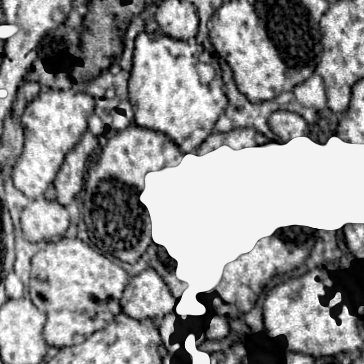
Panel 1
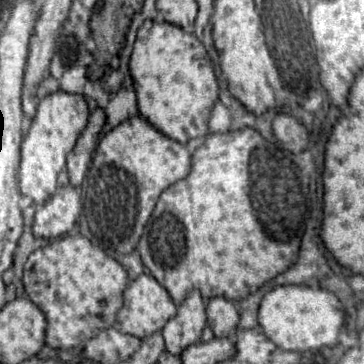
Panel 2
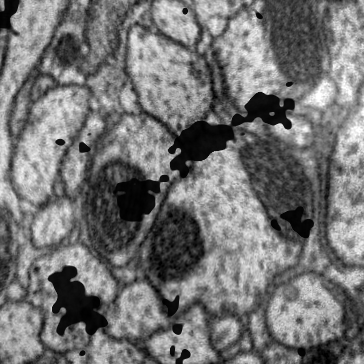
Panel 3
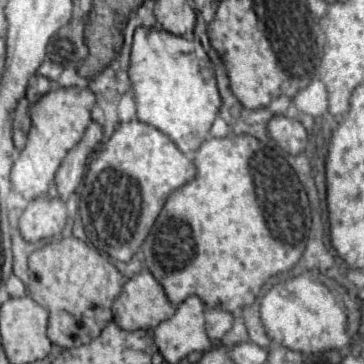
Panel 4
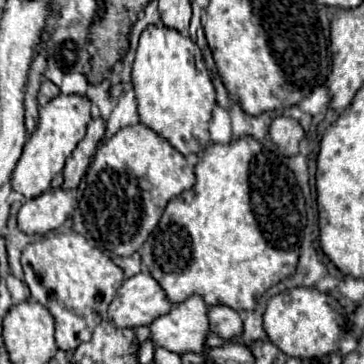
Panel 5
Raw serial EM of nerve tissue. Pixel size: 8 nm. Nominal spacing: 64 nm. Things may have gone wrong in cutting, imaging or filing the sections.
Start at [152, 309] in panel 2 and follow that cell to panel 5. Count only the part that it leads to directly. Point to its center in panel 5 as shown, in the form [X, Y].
[138, 303]

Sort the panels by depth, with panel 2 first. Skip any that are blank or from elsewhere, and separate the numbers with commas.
2, 5, 3, 4, 1

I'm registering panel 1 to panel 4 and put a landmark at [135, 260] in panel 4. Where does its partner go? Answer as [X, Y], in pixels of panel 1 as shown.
[140, 261]

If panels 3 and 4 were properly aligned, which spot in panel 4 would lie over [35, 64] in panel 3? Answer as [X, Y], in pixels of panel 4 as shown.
[33, 64]

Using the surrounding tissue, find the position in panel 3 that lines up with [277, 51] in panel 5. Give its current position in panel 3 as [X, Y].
[281, 58]

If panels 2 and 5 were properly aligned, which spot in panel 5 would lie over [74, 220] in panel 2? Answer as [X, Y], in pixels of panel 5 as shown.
[66, 217]

